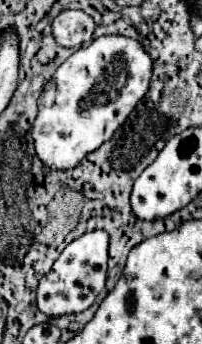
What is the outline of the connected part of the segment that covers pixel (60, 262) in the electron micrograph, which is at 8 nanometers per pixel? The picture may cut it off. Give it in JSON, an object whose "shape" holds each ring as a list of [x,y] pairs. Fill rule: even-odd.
{"shape":[[[93,230],[83,234],[81,238],[73,240],[61,256],[55,260],[53,268],[49,274],[45,274],[39,282],[37,288],[37,308],[49,316],[49,318],[59,318],[67,314],[77,314],[87,310],[97,294],[105,288],[105,278],[107,278],[107,242],[109,236],[103,230]]]}

